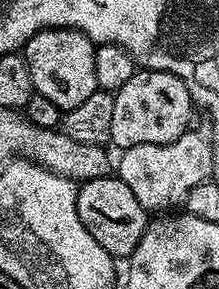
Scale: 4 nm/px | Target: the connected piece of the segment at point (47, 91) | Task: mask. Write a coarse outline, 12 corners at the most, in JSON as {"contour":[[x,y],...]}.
{"contour":[[80,30],[34,34],[21,53],[35,93],[60,112],[97,89],[96,43]]}

